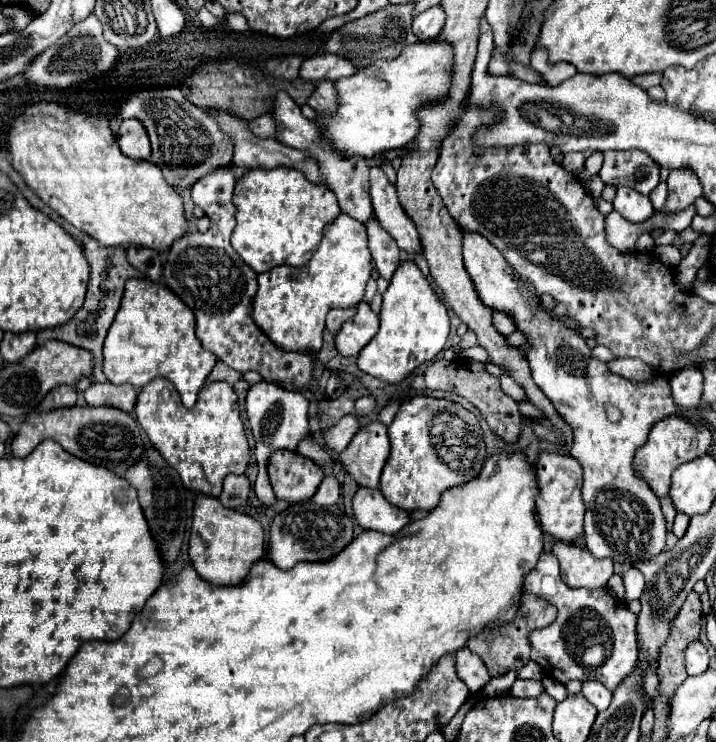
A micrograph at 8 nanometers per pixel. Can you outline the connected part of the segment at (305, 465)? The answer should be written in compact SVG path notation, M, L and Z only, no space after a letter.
M276 451L276 455L272 455L268 473L274 495L290 503L312 499L324 479L320 465L298 453L288 455L288 451Z

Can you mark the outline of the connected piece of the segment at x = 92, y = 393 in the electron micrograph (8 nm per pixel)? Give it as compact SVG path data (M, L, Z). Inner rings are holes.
M92 383L84 391L84 399L88 405L108 405L122 409L126 413L134 411L136 405L136 391L130 385L112 385L112 383Z

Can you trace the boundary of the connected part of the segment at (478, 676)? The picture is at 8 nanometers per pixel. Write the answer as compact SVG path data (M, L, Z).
M462 647L456 653L456 671L472 693L482 691L482 687L492 679L484 661L478 655L474 655L468 647Z

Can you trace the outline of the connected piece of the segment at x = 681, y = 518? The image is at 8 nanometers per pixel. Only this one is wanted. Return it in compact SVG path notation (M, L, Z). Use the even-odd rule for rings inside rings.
M676 515L676 519L674 519L674 525L672 525L672 533L680 539L680 537L684 537L684 533L686 533L686 529L688 529L688 523L690 523L690 517L688 515Z

